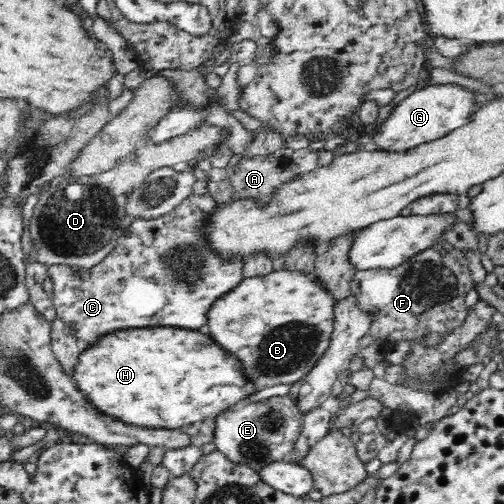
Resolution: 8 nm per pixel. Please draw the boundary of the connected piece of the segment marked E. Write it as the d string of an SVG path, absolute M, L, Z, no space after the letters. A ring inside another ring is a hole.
M272 396L262 402L243 404L218 414L213 440L215 448L232 462L260 471L272 462L284 461L284 457L291 453L303 427L303 415L290 396Z

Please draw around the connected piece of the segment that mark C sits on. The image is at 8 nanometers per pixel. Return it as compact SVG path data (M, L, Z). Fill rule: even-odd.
M209 192L206 194L192 194L188 196L184 201L178 203L170 212L159 215L156 218L145 219L142 217L136 217L126 224L124 232L118 237L116 246L112 249L112 252L102 260L96 266L92 268L76 270L74 266L68 266L64 264L50 265L47 268L48 276L50 276L50 282L52 286L52 302L54 310L57 312L57 317L66 323L66 326L71 330L72 336L76 337L76 340L86 344L86 348L92 348L100 342L100 338L104 338L106 334L112 334L112 332L118 332L118 330L124 330L124 328L148 328L148 326L178 326L178 328L202 328L208 324L210 320L210 308L214 306L214 302L222 296L226 296L228 292L236 289L238 284L245 278L242 266L246 264L247 258L242 256L234 256L230 254L230 260L223 258L219 254L218 250L214 249L210 245L208 228L210 225L210 218L214 213L217 213L221 208L220 202L214 202L214 198L210 196Z

